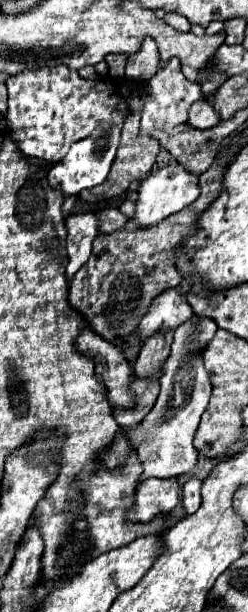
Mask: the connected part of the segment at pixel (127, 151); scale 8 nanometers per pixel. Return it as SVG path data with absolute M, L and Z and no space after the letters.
M130 137L128 143L122 143L116 153L116 163L112 163L112 171L108 179L94 189L82 191L78 197L86 203L96 203L102 199L110 199L120 195L128 189L130 181L146 179L156 155L158 155L160 143L154 137Z

